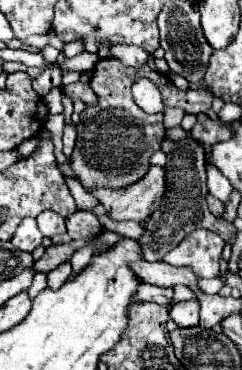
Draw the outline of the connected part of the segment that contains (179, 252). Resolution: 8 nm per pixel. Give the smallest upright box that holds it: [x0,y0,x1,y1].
[166,229,224,279]

